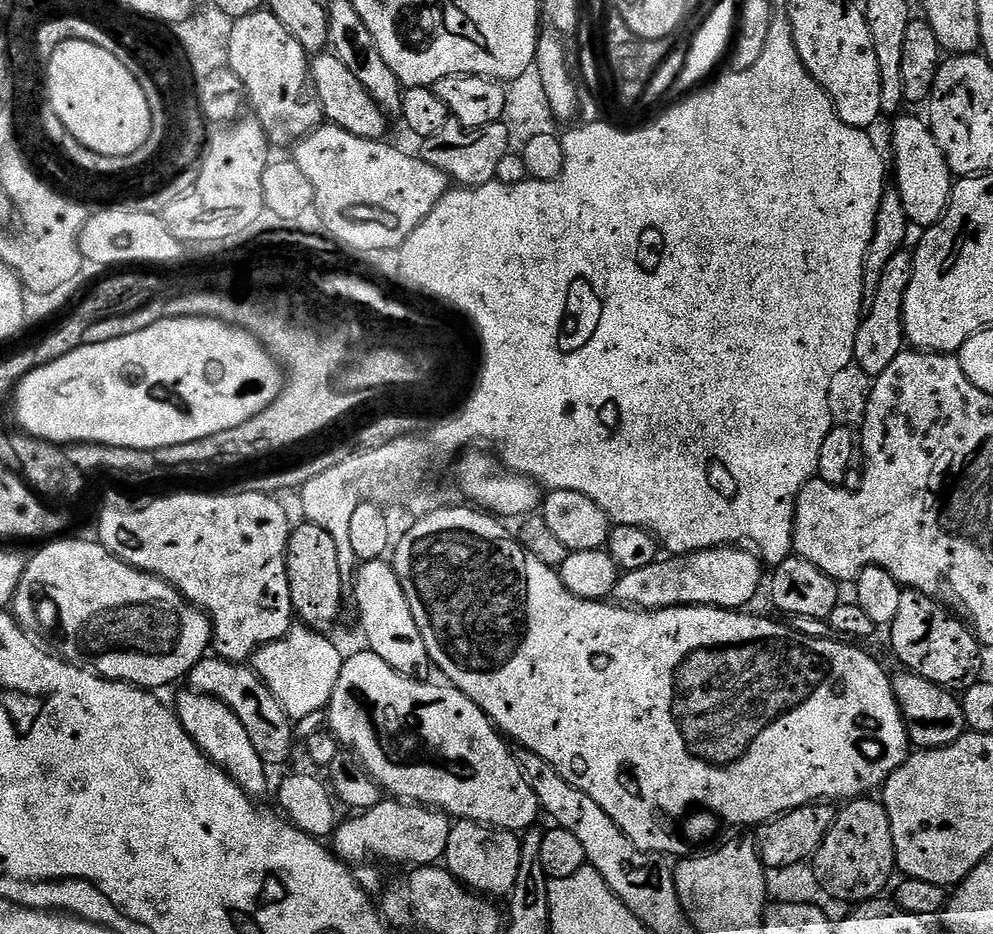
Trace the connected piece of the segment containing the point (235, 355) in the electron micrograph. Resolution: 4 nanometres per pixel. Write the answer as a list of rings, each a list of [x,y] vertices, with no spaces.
[[[205,316],[174,317],[170,320],[159,320],[146,330],[126,334],[126,338],[114,338],[110,342],[99,342],[97,345],[82,344],[65,357],[58,358],[33,367],[33,372],[25,371],[14,395],[20,398],[20,408],[56,408],[56,445],[69,444],[102,444],[106,447],[124,447],[130,450],[142,450],[154,453],[162,447],[182,446],[183,443],[197,442],[224,430],[232,430],[250,418],[261,414],[284,388],[286,372],[279,360],[267,351],[250,333],[240,328],[225,324],[223,320],[211,320]]]

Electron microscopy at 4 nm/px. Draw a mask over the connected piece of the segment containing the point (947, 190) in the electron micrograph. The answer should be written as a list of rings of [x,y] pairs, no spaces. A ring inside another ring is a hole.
[[[900,114],[892,124],[892,160],[896,163],[896,184],[894,190],[902,198],[902,206],[908,215],[909,225],[927,230],[939,224],[948,209],[948,200],[952,197],[954,177],[948,169],[946,158],[934,138],[931,128],[923,119]]]

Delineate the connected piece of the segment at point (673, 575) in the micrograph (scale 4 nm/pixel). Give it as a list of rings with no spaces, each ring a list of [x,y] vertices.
[[[744,546],[707,548],[701,552],[687,552],[685,556],[672,554],[657,559],[650,566],[623,573],[615,584],[612,596],[623,607],[639,611],[683,608],[694,604],[740,610],[743,604],[755,598],[760,588],[760,579],[766,576],[763,570],[759,555]]]

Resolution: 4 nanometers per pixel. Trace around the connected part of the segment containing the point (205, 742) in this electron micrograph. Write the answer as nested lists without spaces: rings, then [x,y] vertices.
[[[188,688],[182,690],[174,703],[174,711],[188,736],[199,746],[200,752],[223,769],[248,796],[258,800],[268,790],[268,768],[253,746],[245,726],[220,700]]]

